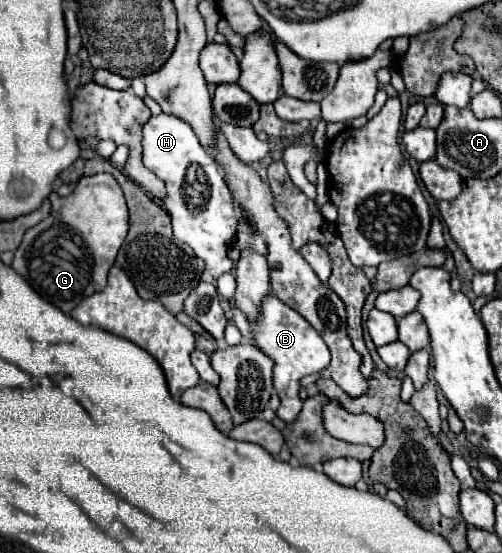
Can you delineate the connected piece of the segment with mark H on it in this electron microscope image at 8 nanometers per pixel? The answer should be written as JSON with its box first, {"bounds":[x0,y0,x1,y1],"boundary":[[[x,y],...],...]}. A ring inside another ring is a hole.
{"bounds":[143,114,237,278],"boundary":[[[171,114],[151,116],[143,126],[143,164],[155,176],[159,176],[167,186],[167,196],[161,202],[163,202],[163,208],[171,216],[173,234],[181,242],[187,242],[187,246],[195,252],[195,256],[205,262],[205,272],[211,278],[217,278],[223,272],[229,272],[233,264],[231,264],[231,260],[227,256],[227,250],[233,244],[233,238],[235,238],[235,232],[237,232],[233,198],[231,198],[229,188],[225,186],[223,176],[217,172],[217,164],[215,164],[213,156],[199,144],[199,140],[197,140],[195,132],[191,130],[191,126],[187,122],[171,116]]]}

